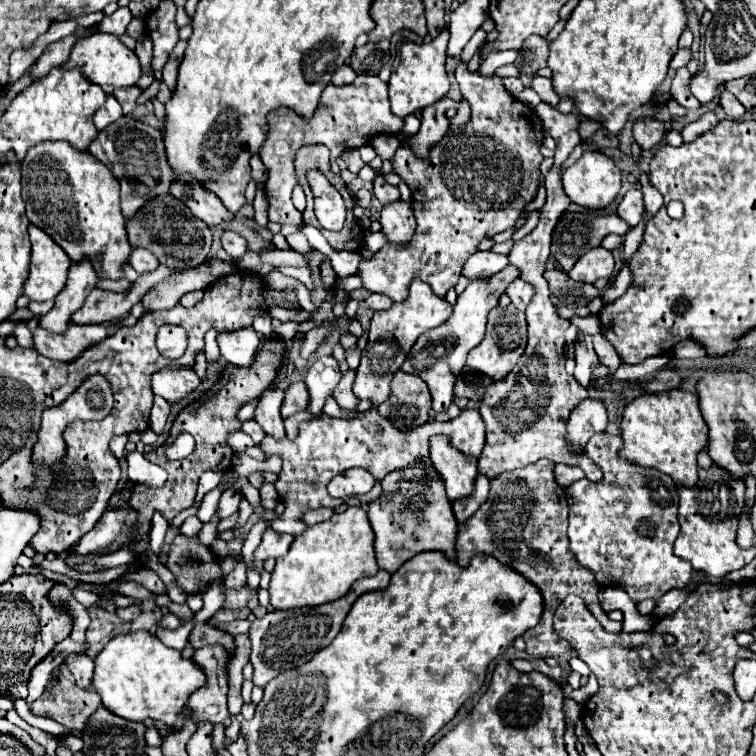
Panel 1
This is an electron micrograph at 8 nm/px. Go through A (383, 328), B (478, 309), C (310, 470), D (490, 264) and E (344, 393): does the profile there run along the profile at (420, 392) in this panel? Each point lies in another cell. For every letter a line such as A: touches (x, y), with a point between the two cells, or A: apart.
A: touches (390, 388)
B: touches (423, 381)
C: touches (398, 427)
D: apart
E: apart

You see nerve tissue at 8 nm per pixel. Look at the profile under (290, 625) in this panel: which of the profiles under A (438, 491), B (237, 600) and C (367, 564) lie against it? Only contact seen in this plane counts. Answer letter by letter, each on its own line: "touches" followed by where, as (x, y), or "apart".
A: touches (385, 571)
B: apart
C: touches (329, 601)

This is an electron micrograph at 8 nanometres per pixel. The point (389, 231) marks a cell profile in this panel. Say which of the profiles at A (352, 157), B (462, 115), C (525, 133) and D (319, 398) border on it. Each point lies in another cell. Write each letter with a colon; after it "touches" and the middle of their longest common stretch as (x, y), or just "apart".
A: apart
B: apart
C: touches (414, 231)
D: apart

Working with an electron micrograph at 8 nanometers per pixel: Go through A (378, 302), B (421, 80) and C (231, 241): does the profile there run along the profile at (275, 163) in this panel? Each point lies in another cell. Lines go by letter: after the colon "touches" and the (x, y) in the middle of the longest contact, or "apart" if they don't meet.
A: apart
B: touches (390, 104)
C: apart

